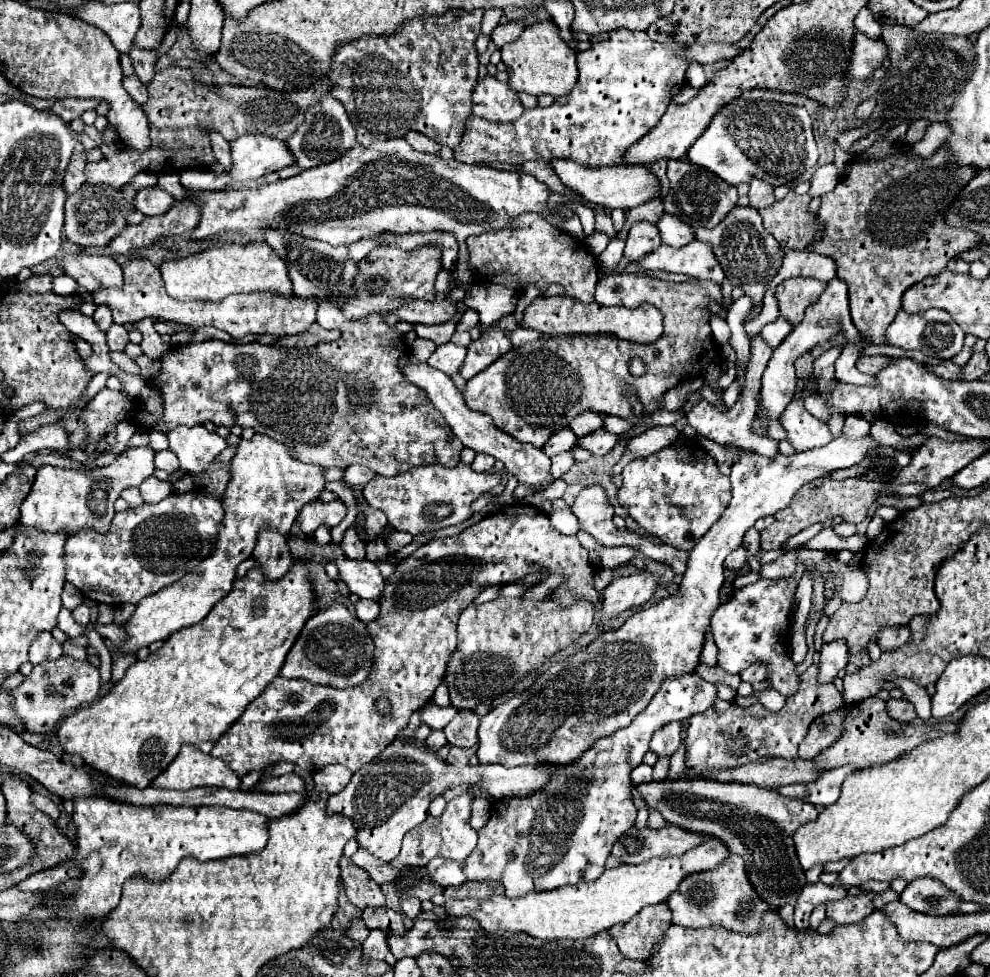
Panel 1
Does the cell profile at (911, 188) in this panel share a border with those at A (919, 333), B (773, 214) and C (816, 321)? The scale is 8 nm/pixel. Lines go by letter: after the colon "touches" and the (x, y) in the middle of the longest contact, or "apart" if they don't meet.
A: touches (889, 324)
B: touches (818, 231)
C: touches (848, 303)

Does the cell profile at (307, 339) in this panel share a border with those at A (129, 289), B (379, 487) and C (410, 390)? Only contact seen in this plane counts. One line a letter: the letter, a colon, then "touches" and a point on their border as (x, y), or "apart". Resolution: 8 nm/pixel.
A: touches (298, 333)
B: apart
C: touches (316, 343)

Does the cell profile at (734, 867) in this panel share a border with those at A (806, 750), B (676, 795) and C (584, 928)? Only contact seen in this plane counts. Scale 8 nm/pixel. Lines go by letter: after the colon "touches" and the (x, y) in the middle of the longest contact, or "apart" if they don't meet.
A: apart
B: touches (749, 880)
C: touches (697, 872)

